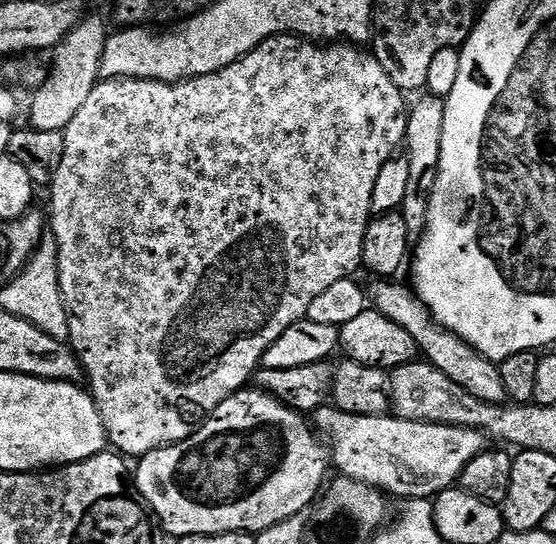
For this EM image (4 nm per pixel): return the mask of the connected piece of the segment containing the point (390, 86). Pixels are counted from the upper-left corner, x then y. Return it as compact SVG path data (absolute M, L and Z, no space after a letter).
M282 34L273 36L270 40L264 40L258 48L248 52L242 60L237 60L231 66L206 76L196 76L175 84L168 84L162 80L136 80L124 76L121 80L102 79L95 86L95 90L91 90L87 102L83 102L82 108L75 113L75 118L71 118L71 122L65 127L63 162L55 173L52 184L48 185L47 188L47 192L49 192L49 220L53 223L53 236L57 239L55 241L57 281L61 287L61 297L67 310L68 343L77 353L77 358L81 361L81 367L87 380L89 376L88 391L97 403L97 409L103 418L108 443L118 453L129 458L140 458L151 450L166 448L169 444L178 444L191 438L195 429L204 424L212 416L214 410L254 379L255 373L262 367L261 359L265 351L271 346L271 342L275 342L275 338L279 338L279 334L283 334L283 330L287 330L292 324L298 324L300 320L306 319L311 302L315 302L315 298L319 298L319 294L323 294L323 290L327 290L327 286L335 286L335 282L350 279L354 275L353 271L362 267L363 238L367 234L369 221L374 215L372 195L375 182L384 164L391 160L398 149L404 145L408 121L406 93L397 88L395 82L391 82L387 70L383 70L383 66L372 51L348 42L314 42L312 39L302 38L296 34Z

